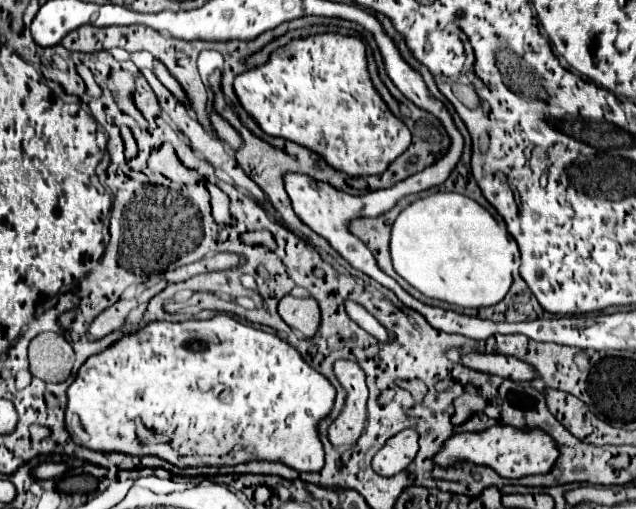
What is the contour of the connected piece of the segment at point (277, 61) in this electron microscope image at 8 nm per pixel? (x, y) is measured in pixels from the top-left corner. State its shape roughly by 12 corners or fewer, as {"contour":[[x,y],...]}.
{"contour":[[292,41],[238,75],[268,135],[352,177],[384,173],[408,127],[364,43]]}

